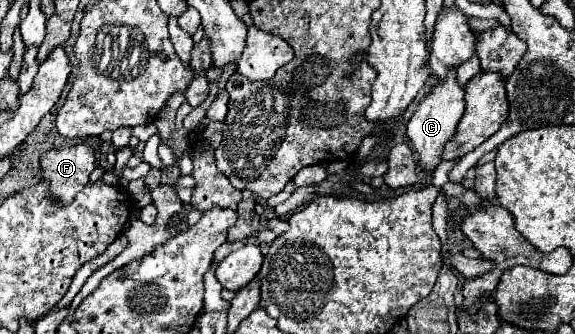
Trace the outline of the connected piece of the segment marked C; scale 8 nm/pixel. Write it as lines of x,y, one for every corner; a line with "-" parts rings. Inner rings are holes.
452,71
446,79
438,81
438,85
428,95
422,97
416,113
408,121
406,133
418,153
420,167
426,175
432,175
436,171
436,167
442,163
444,145
448,141
452,141
452,137
456,135
456,127
458,127
462,115
464,115
464,89
456,83
456,73

